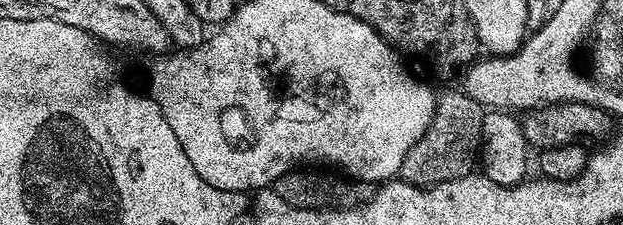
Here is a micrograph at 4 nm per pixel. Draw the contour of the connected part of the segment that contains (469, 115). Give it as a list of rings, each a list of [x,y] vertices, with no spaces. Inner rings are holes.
[[[464,91],[440,94],[437,97],[437,110],[433,112],[427,131],[411,147],[407,159],[403,159],[400,180],[408,185],[432,187],[439,183],[457,181],[460,177],[474,172],[481,152],[485,113],[486,110]]]

